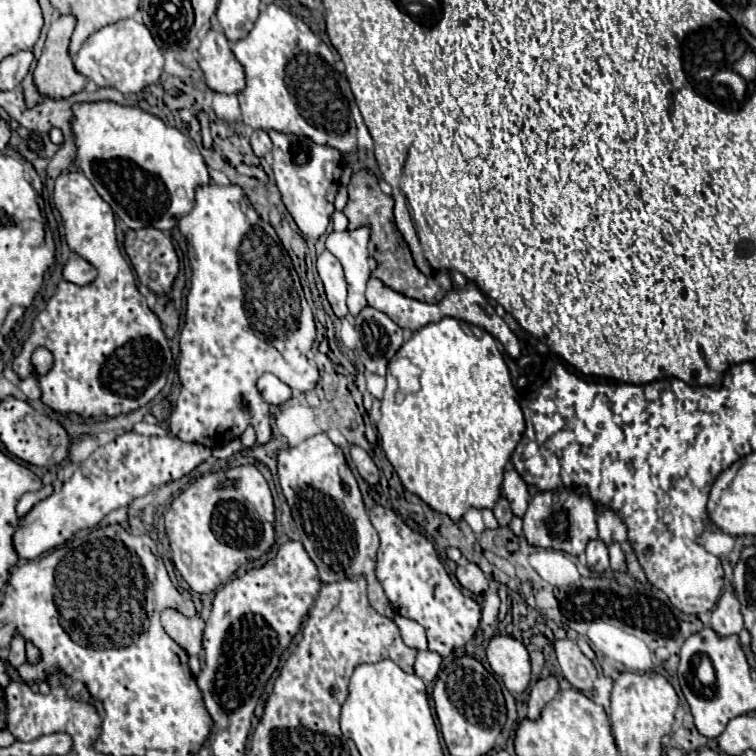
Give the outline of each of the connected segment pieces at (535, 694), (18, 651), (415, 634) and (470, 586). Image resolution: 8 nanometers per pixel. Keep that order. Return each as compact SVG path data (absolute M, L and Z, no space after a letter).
M556 676L540 678L540 680L532 686L532 690L530 690L530 694L528 694L528 716L530 716L532 720L538 718L540 712L542 712L542 708L544 708L544 704L546 704L548 700L552 700L558 690L560 690L560 678L556 678Z
M16 636L16 638L12 640L12 646L10 646L10 654L8 654L8 664L10 664L10 666L18 668L20 664L24 664L24 662L26 662L25 644L26 641L22 640L20 636Z
M396 616L394 622L398 624L406 646L416 648L416 650L426 650L426 634L424 634L424 628L420 624L416 624L414 620L408 620L404 616Z
M460 562L458 570L456 570L456 578L466 590L470 590L474 594L482 594L488 588L488 578L472 562Z

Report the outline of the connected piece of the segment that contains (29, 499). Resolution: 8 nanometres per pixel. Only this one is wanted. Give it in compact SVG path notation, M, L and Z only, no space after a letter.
M46 484L46 486L42 486L38 492L26 492L22 498L20 498L20 502L18 502L18 506L16 506L16 512L18 512L18 516L24 516L36 502L40 502L40 500L44 500L46 496L50 496L54 492L54 486L52 484Z

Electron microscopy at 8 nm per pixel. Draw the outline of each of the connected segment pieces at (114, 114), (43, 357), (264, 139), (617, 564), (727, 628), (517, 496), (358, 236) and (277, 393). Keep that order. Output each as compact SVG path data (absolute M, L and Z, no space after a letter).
M112 100L76 102L72 106L70 126L78 148L76 162L80 170L128 228L138 230L138 228L154 226L158 230L172 230L178 224L180 216L188 214L194 208L196 186L210 182L206 164L194 140L182 134L180 130L166 126L158 116L138 106L122 106Z
M38 348L34 354L32 354L32 364L36 368L38 374L44 374L50 370L52 366L52 354L46 350L46 348Z
M254 130L250 136L250 144L252 144L256 156L266 156L272 150L272 140L266 130Z
M610 544L610 566L612 570L626 570L626 558L622 552L622 544Z
M732 588L722 592L716 608L712 610L712 628L720 636L738 634L744 628L744 620L740 616L740 602L736 600L736 592L732 592Z
M510 468L510 470L504 472L502 492L504 492L504 496L508 498L508 502L510 502L510 506L512 506L512 512L514 512L516 516L524 516L526 506L528 506L528 500L530 500L530 496L528 496L528 486L526 486L526 482L520 478L520 474L518 474L514 468Z
M360 226L354 230L330 232L326 238L326 248L342 262L346 282L348 282L348 311L352 316L358 316L362 308L368 306L366 302L366 282L370 280L372 270L378 266L368 252L370 228Z
M262 374L258 378L258 390L262 394L262 398L268 404L284 404L286 400L290 400L292 390L290 386L286 386L282 380L278 380L274 374Z

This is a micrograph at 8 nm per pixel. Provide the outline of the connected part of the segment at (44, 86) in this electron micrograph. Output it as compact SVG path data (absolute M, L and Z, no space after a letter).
M56 14L56 18L52 20L44 52L42 52L42 56L36 64L36 70L34 70L34 82L40 90L40 94L52 96L52 98L68 98L74 92L80 92L86 88L88 78L80 76L80 72L76 72L72 56L68 56L70 36L72 36L74 28L76 28L76 16L72 16L72 14Z

